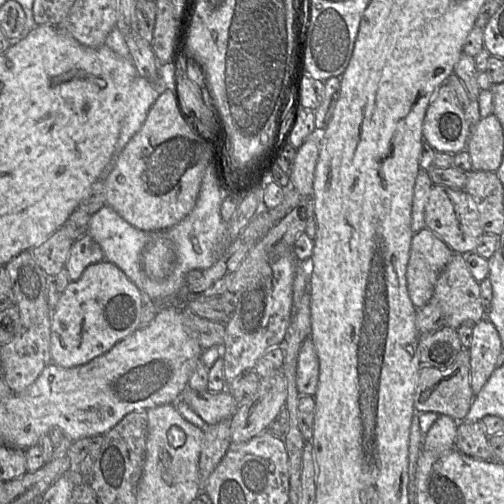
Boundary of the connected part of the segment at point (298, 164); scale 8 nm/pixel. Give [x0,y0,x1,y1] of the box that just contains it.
[290,132,321,196]

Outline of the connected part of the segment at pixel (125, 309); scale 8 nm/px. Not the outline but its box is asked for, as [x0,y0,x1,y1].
[52,259,143,368]

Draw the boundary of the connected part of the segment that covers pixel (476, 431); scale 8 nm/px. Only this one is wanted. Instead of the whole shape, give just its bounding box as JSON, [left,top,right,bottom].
[455,421,491,460]

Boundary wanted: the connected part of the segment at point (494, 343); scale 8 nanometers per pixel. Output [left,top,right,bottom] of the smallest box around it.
[470,317,503,396]

